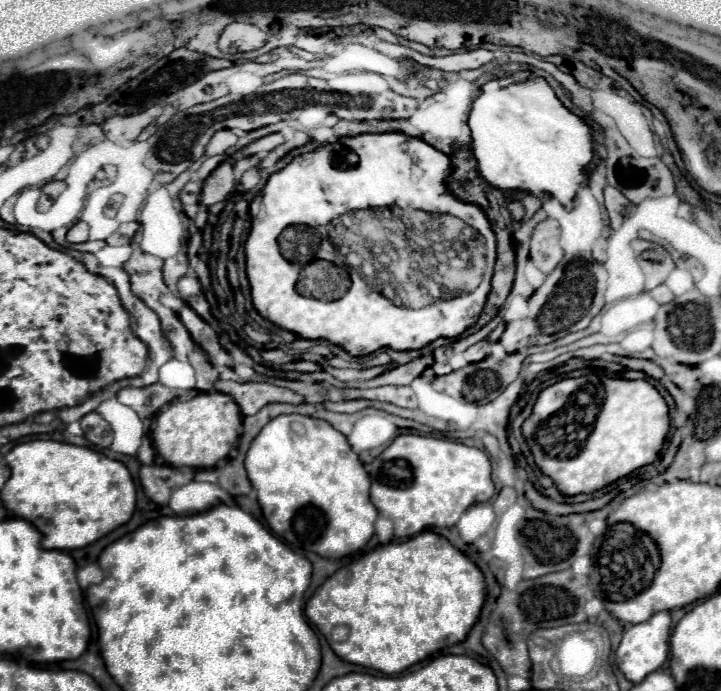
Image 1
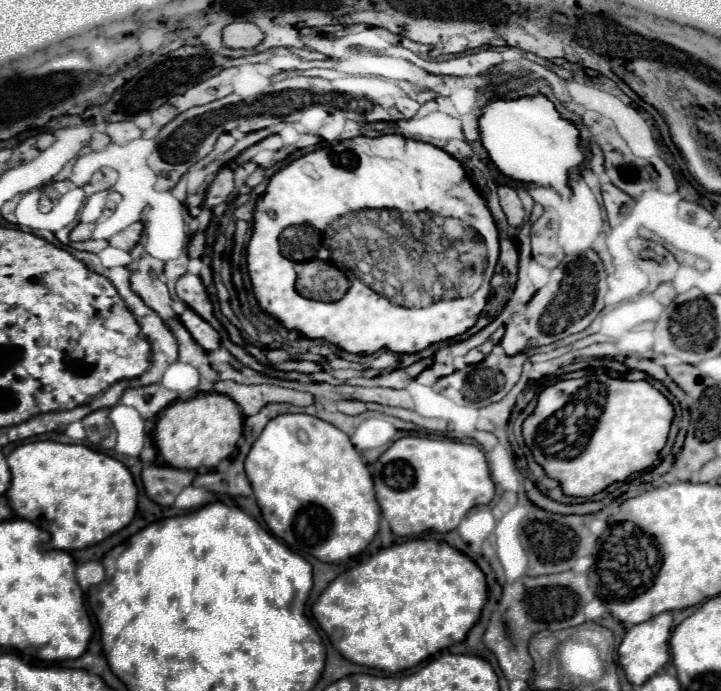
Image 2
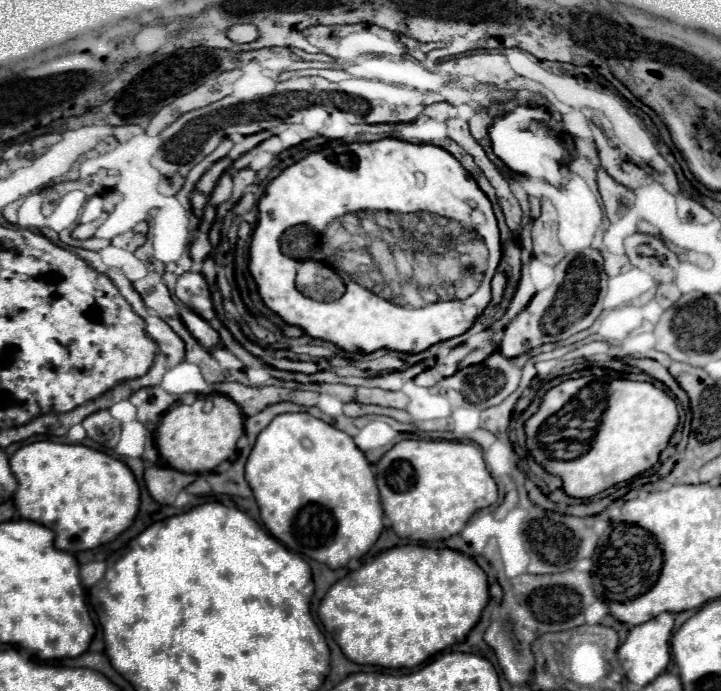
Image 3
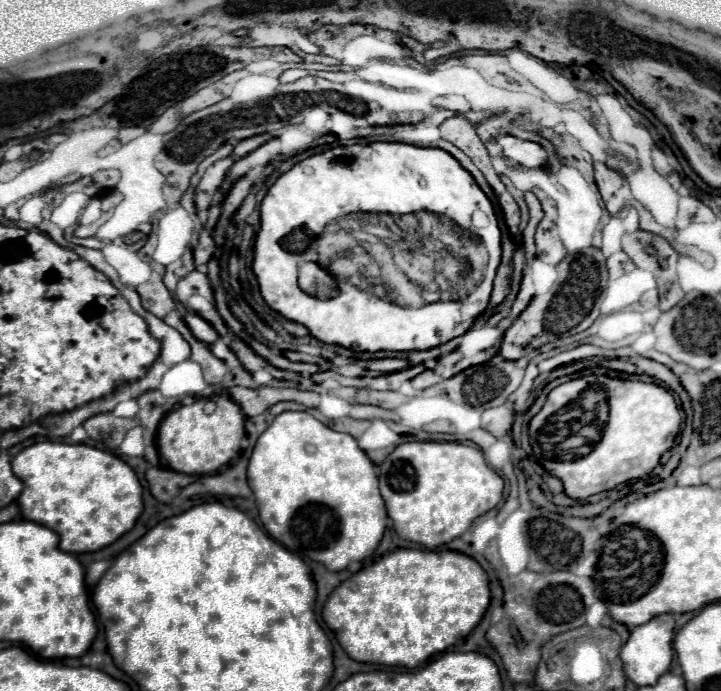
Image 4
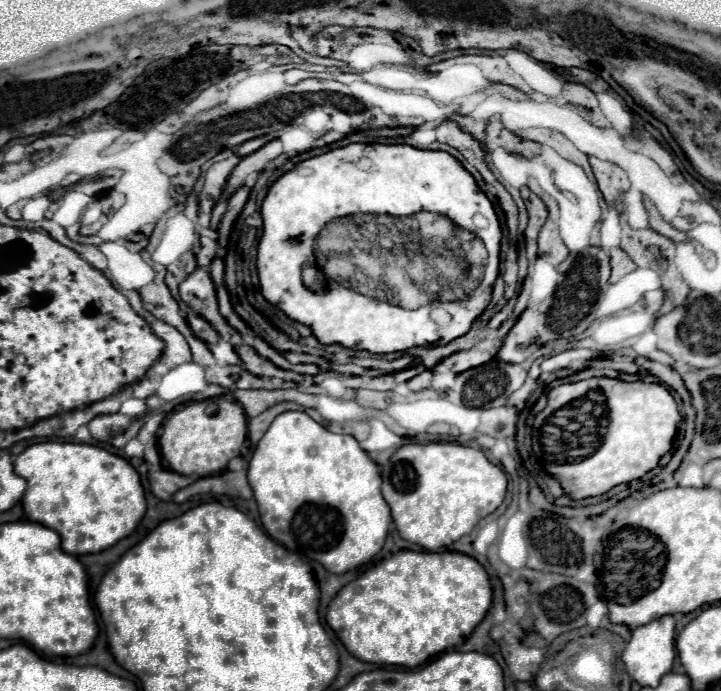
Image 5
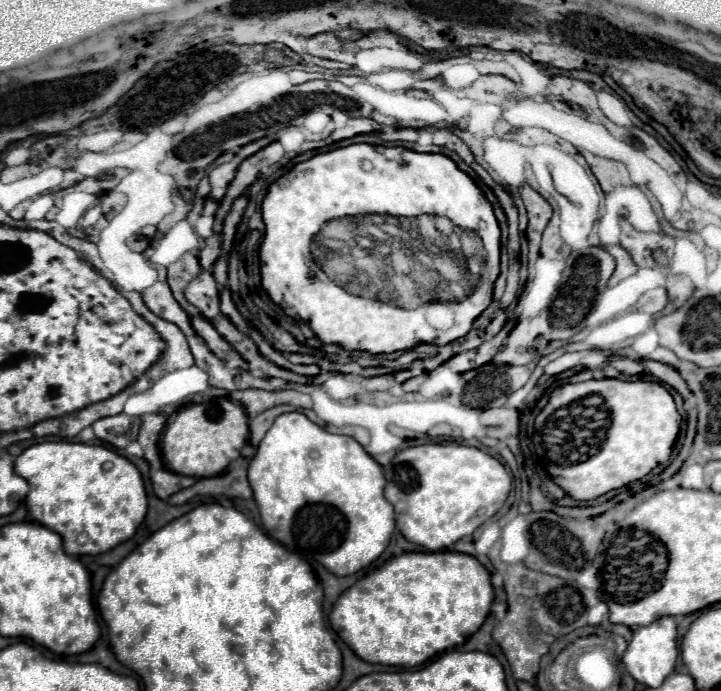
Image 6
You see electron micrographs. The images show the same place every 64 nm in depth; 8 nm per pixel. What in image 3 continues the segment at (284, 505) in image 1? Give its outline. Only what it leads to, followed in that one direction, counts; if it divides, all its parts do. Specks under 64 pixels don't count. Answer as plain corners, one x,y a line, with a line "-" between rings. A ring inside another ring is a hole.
306,412
280,414
260,432
246,462
246,480
270,534
284,542
292,552
314,558
330,568
346,566
348,560
364,556
384,528
384,512
380,508
370,462
346,432
336,430

